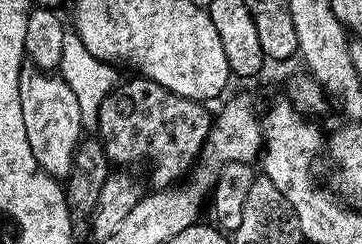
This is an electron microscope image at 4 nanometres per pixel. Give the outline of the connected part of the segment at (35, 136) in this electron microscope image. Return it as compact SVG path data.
M24 65L20 69L20 109L24 113L24 129L28 133L28 146L32 148L32 157L36 157L40 169L47 171L52 178L65 181L74 164L78 144L84 138L80 105L76 102L72 89L68 89L61 74L42 71L33 65Z

